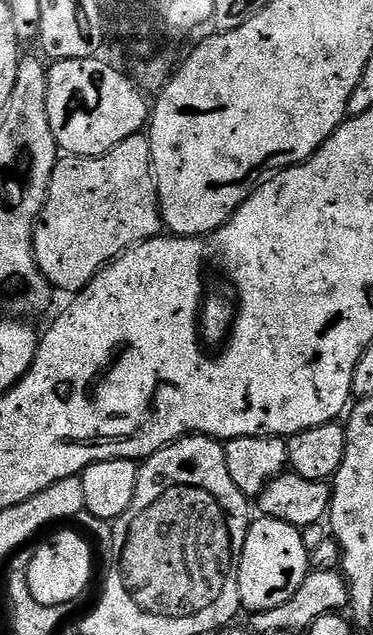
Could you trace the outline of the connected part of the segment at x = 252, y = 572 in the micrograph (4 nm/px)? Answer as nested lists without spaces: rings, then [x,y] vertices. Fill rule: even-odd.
[[[259,518],[247,531],[243,552],[239,555],[239,603],[248,613],[261,610],[273,610],[273,606],[281,606],[281,602],[289,602],[297,590],[301,590],[301,582],[305,582],[309,571],[309,549],[303,541],[300,529],[292,524]]]

